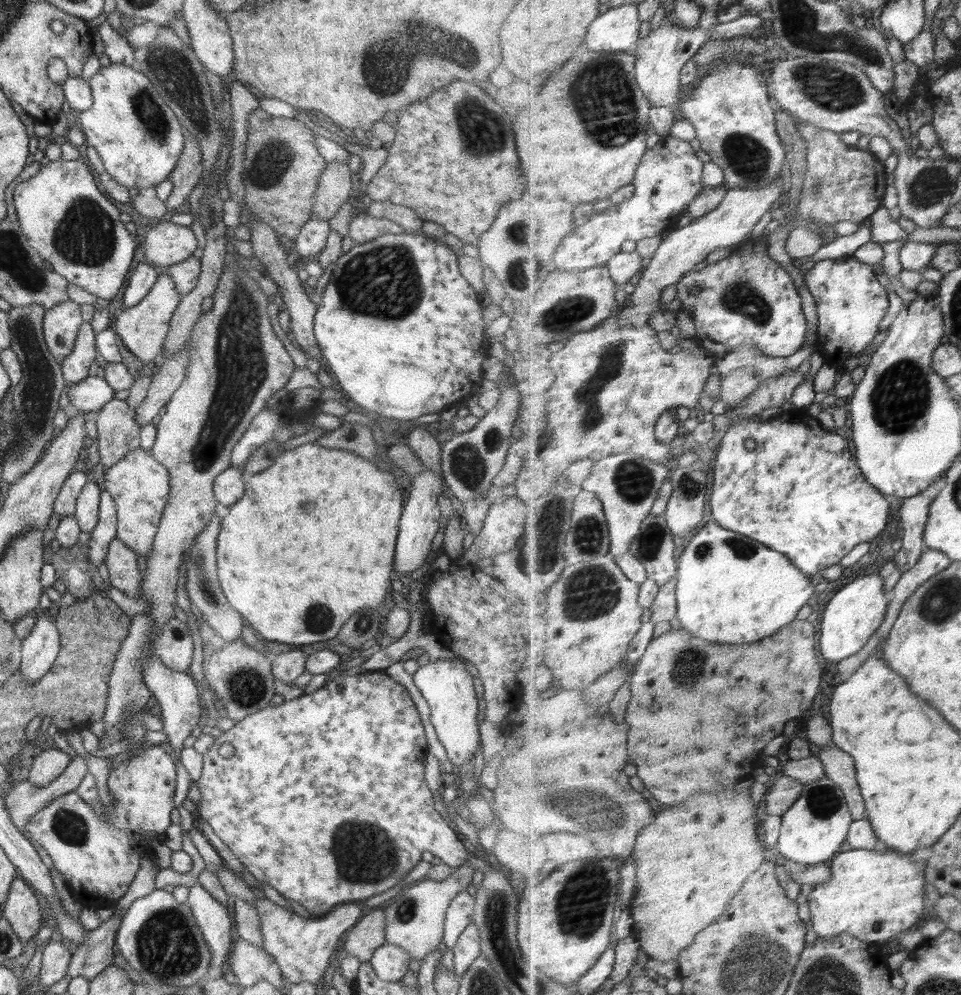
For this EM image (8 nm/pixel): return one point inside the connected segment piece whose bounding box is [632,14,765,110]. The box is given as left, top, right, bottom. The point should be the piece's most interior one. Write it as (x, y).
(661, 56)

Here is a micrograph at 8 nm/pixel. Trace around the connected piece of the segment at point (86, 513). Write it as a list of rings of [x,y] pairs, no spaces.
[[[88,480],[78,496],[73,515],[84,532],[92,532],[98,524],[101,490],[102,487],[98,480]]]

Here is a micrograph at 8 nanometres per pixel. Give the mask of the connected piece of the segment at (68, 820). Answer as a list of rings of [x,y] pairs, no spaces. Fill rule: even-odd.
[[[148,744],[142,751],[130,758],[116,763],[107,782],[110,796],[103,803],[104,811],[98,813],[88,805],[74,790],[65,796],[54,798],[28,819],[24,825],[25,837],[34,844],[42,846],[49,854],[54,869],[66,880],[70,894],[84,908],[103,909],[114,906],[126,894],[136,872],[140,870],[140,860],[148,858],[154,861],[154,850],[148,846],[148,834],[161,838],[172,824],[170,814],[174,807],[174,790],[176,788],[176,759],[165,746]]]

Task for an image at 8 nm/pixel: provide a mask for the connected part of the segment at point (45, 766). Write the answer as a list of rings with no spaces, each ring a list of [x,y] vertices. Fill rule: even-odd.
[[[48,743],[35,758],[27,780],[34,785],[46,786],[64,772],[70,761],[70,754]]]

